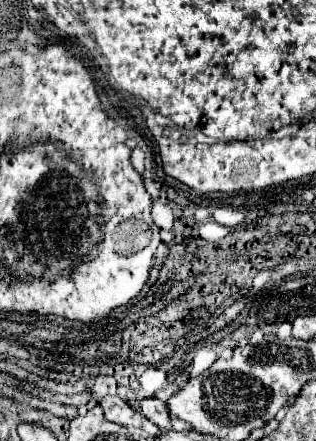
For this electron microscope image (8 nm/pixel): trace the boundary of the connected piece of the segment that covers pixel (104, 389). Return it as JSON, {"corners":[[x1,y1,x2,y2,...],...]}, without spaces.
{"corners":[[96,376,96,382,92,386,92,398,100,400,112,394,116,394,116,380,112,376]]}

